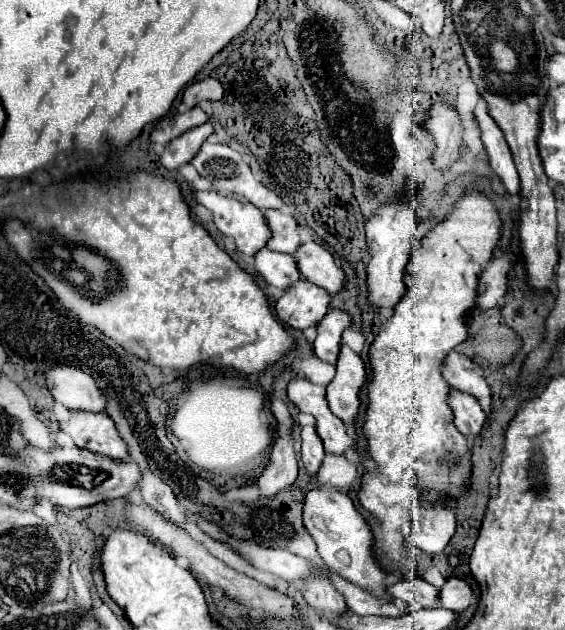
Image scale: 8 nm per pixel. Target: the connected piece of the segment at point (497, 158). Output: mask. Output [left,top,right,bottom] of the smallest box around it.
[474,98,520,196]

